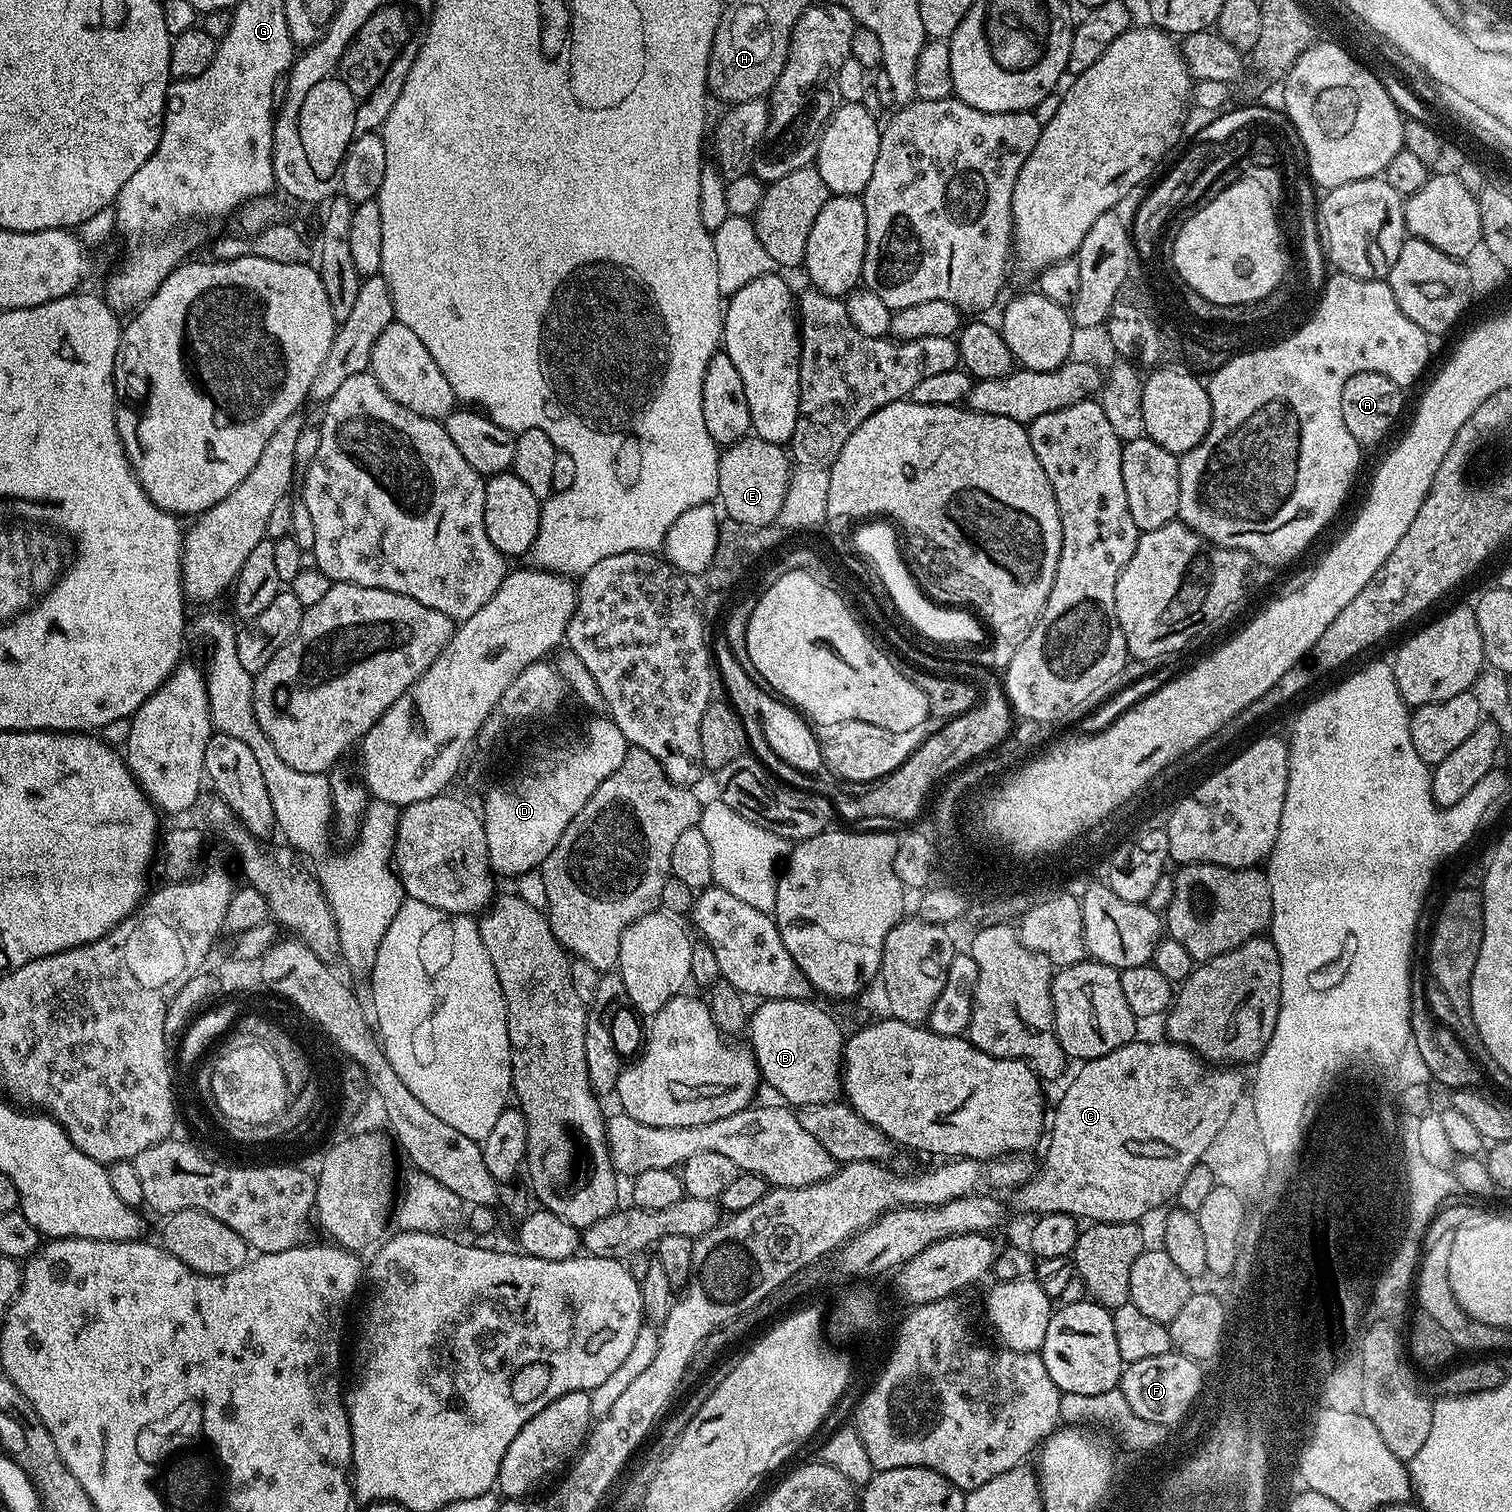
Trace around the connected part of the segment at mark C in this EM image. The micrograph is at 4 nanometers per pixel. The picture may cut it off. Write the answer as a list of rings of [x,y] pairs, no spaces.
[[[1137,1038],[1131,1044],[1122,1046],[1118,1050],[1110,1050],[1110,1054],[1102,1054],[1102,1058],[1085,1060],[1079,1065],[1076,1077],[1064,1088],[1060,1101],[1056,1104],[1056,1113],[1050,1116],[1050,1131],[1046,1136],[1048,1149],[1044,1152],[1044,1165],[1039,1165],[1038,1171],[1026,1181],[1021,1188],[1011,1193],[1012,1204],[1020,1212],[1032,1212],[1031,1214],[1043,1214],[1046,1212],[1061,1212],[1076,1217],[1080,1222],[1140,1222],[1147,1212],[1163,1206],[1167,1200],[1175,1197],[1176,1191],[1186,1182],[1186,1174],[1194,1170],[1196,1164],[1205,1159],[1210,1144],[1217,1137],[1218,1132],[1230,1117],[1235,1104],[1243,1098],[1246,1089],[1246,1079],[1240,1070],[1233,1070],[1228,1066],[1213,1066],[1206,1060],[1201,1060],[1196,1053],[1192,1052],[1183,1044],[1147,1044],[1143,1038]]]

